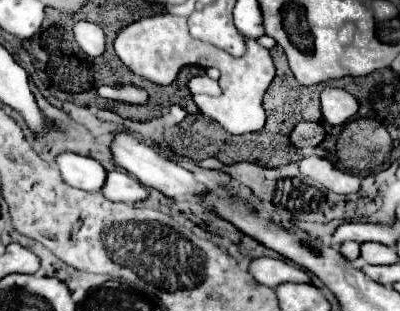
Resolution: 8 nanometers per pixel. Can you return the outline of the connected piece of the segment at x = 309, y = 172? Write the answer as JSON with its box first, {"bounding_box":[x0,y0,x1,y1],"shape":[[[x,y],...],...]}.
{"bounding_box":[302,158,360,194],"shape":[[[306,158],[302,162],[302,166],[304,166],[302,172],[306,176],[310,176],[316,182],[320,182],[330,192],[352,194],[352,192],[358,192],[360,190],[360,178],[358,176],[352,176],[352,174],[346,174],[346,172],[334,168],[324,158]]]}

